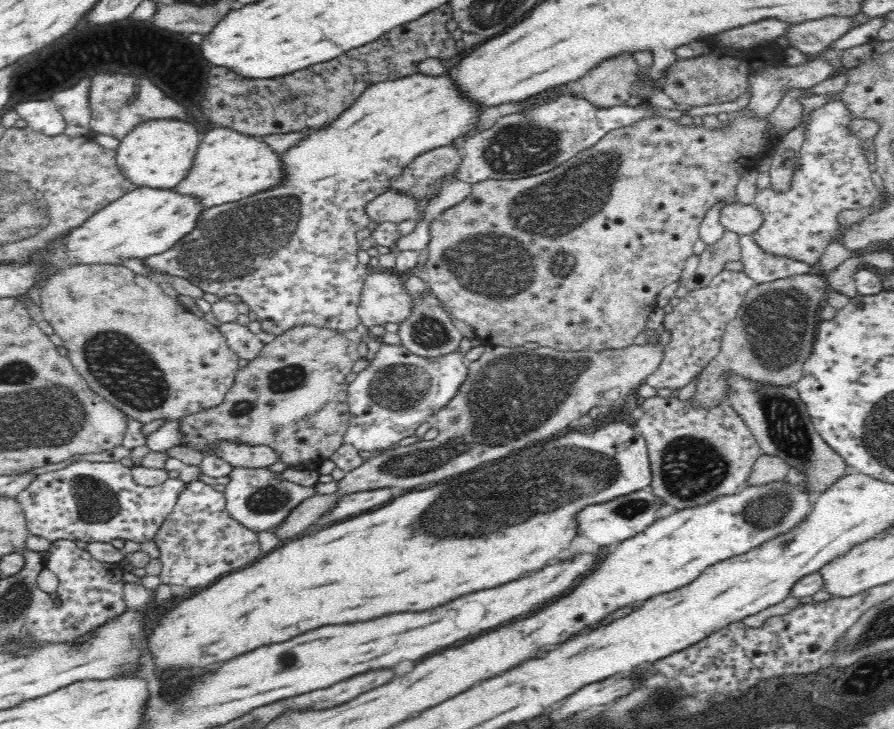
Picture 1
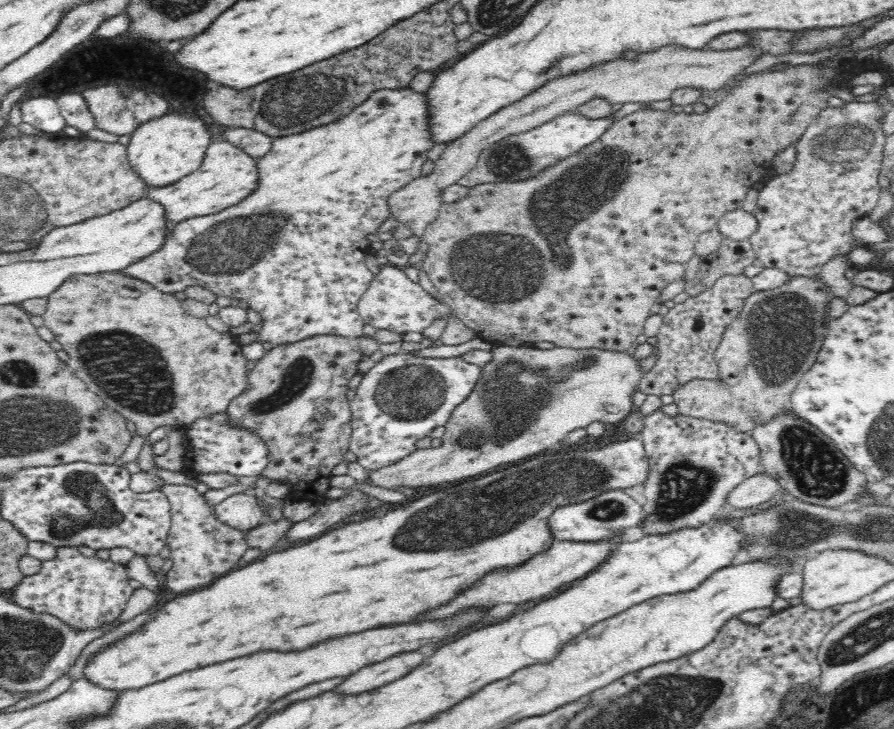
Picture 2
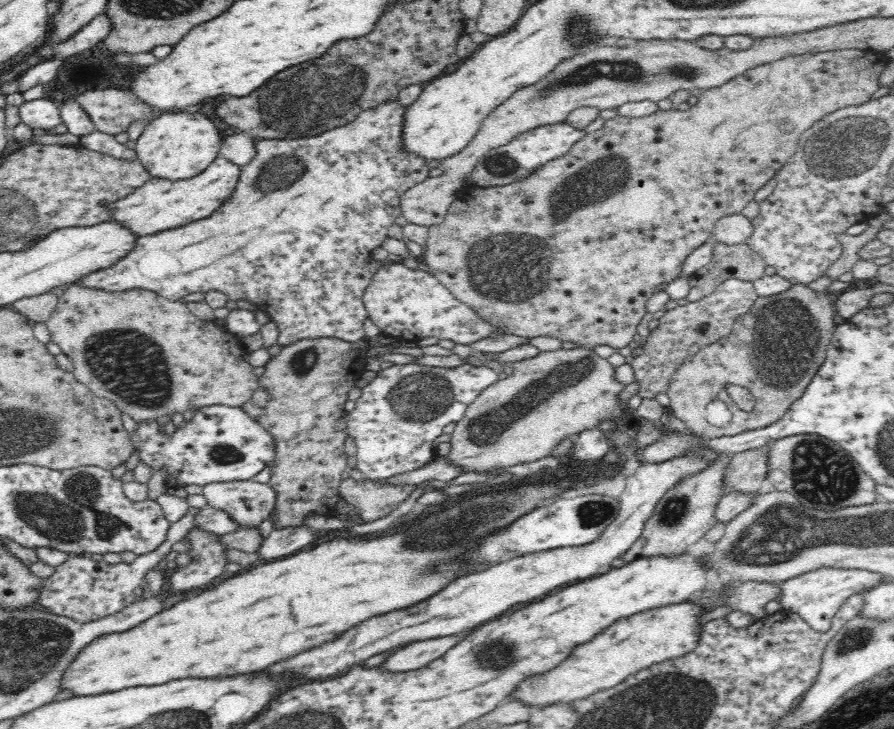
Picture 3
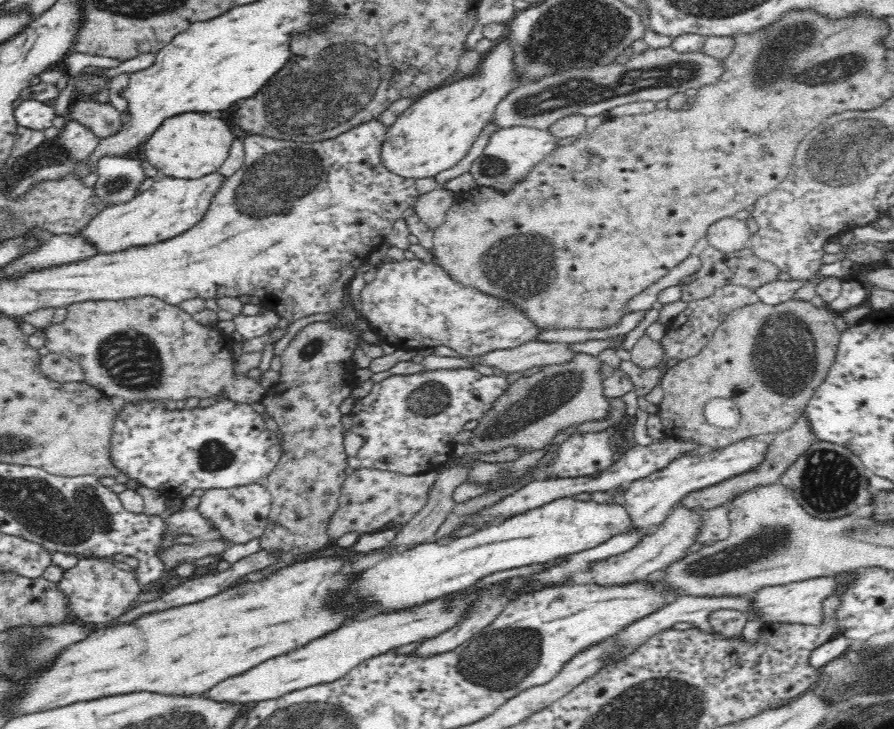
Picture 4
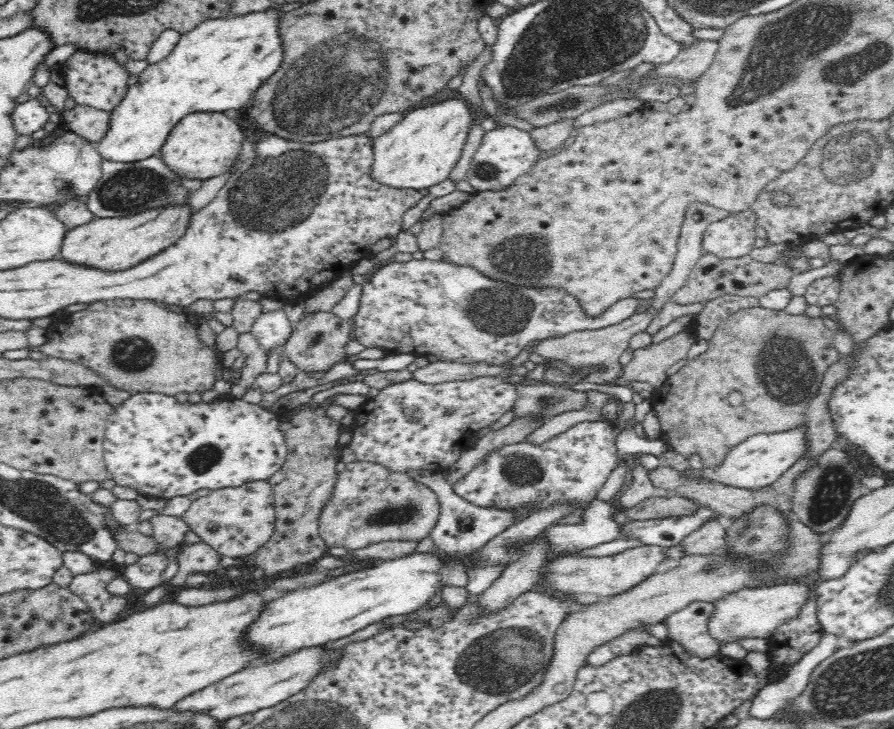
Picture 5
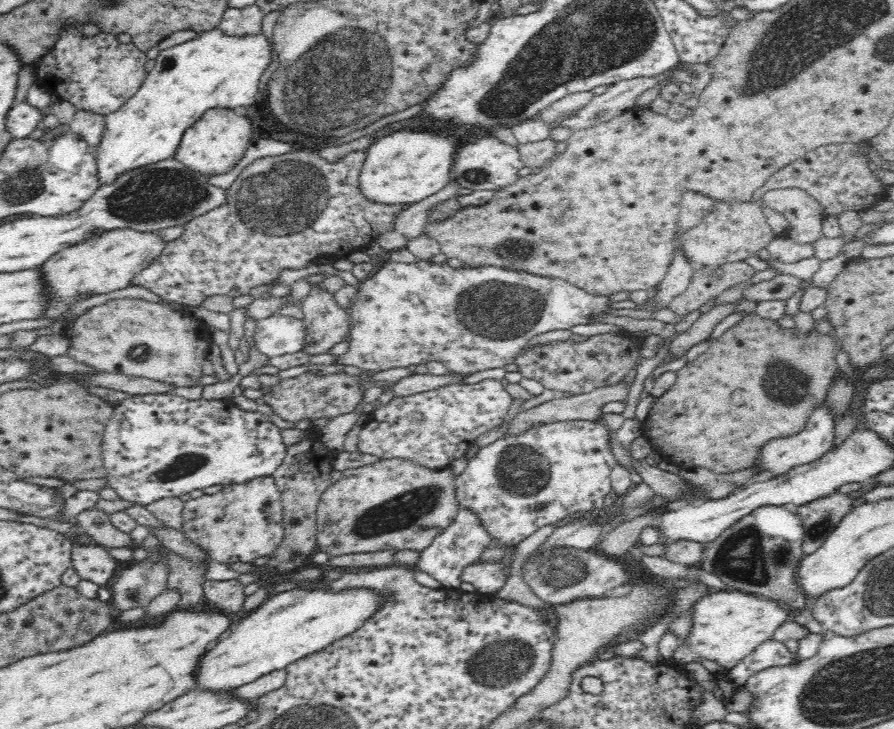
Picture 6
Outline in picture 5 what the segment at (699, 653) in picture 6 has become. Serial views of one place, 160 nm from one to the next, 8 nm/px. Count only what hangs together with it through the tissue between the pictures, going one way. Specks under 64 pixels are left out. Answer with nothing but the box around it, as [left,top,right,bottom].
[708,582,812,643]

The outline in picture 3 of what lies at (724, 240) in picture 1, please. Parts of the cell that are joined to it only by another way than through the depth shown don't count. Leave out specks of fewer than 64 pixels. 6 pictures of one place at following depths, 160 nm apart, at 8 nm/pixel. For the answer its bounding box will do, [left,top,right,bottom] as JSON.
[688,243,767,303]

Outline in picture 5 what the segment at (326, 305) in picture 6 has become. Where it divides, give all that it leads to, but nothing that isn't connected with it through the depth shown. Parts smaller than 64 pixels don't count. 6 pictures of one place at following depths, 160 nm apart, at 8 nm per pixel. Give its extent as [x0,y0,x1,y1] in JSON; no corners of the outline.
[283,311,353,372]

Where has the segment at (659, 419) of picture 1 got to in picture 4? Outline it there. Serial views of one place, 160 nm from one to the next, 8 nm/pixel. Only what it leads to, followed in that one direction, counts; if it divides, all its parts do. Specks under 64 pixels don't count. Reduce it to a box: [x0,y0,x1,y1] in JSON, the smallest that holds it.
[586,506,700,586]

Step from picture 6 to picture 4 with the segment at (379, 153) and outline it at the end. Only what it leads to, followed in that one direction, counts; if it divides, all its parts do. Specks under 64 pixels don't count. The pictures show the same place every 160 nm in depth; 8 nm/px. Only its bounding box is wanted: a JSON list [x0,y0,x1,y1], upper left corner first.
[380,39,519,178]

